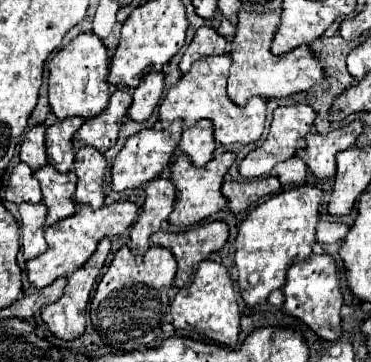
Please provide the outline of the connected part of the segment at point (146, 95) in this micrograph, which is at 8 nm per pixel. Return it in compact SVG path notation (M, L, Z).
M151 72L147 76L143 76L139 88L135 88L131 94L133 94L133 104L129 108L129 118L135 120L135 122L143 122L147 120L155 106L159 104L161 100L161 94L163 94L163 72Z

